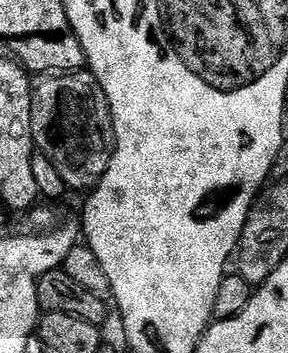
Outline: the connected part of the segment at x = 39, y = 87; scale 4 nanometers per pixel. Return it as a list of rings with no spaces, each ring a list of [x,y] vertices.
[[[81,70],[48,74],[35,81],[32,89],[32,139],[42,155],[54,162],[58,174],[62,174],[65,185],[71,191],[73,188],[76,192],[88,194],[99,186],[116,149],[116,135],[108,99],[91,72]]]

